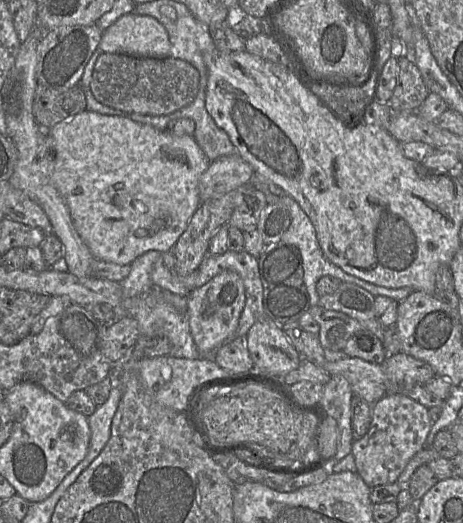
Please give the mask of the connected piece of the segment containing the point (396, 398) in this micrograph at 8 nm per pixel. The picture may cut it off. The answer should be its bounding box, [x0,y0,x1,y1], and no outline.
[352,395,431,489]

